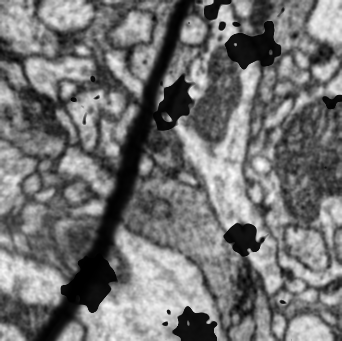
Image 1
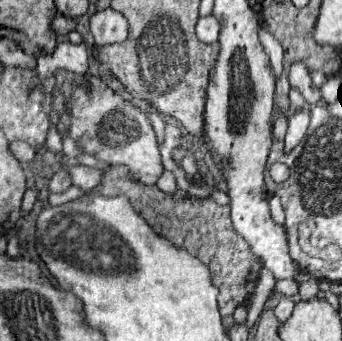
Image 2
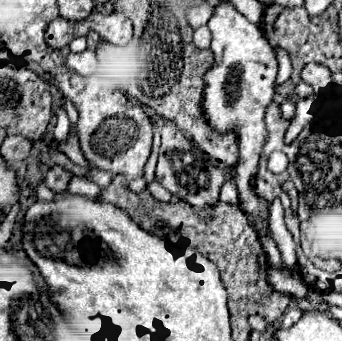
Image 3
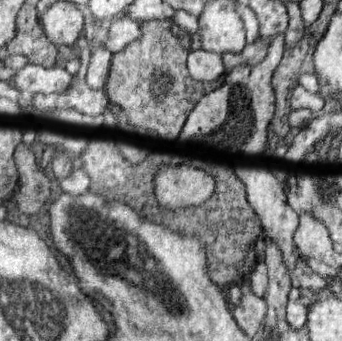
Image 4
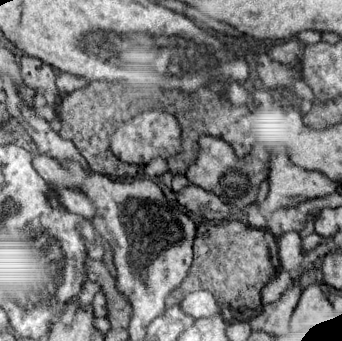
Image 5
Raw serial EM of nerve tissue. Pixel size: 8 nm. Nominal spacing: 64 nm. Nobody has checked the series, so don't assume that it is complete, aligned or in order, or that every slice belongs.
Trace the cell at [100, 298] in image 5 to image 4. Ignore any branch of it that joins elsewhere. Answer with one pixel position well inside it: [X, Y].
[300, 99]

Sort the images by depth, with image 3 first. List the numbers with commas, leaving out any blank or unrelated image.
3, 2, 1, 4, 5

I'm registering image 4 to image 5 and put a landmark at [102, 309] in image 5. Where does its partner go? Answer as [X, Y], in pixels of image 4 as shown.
[293, 95]

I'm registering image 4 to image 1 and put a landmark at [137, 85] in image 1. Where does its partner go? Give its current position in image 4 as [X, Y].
[110, 104]

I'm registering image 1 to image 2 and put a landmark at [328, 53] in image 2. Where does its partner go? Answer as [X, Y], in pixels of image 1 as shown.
[325, 42]

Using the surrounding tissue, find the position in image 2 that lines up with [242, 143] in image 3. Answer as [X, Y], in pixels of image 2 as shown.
[247, 156]

